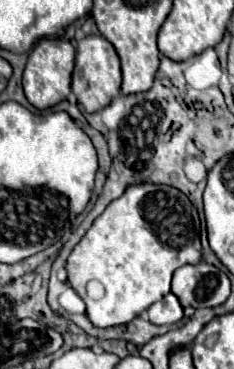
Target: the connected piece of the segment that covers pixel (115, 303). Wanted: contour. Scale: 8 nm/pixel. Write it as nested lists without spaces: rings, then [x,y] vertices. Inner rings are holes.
[[[132,184],[126,192],[112,200],[106,210],[94,220],[90,230],[82,236],[82,240],[74,246],[72,254],[66,260],[66,282],[76,290],[76,294],[86,304],[86,316],[98,328],[110,328],[128,324],[144,310],[148,310],[154,302],[162,300],[170,292],[170,278],[172,272],[184,264],[198,264],[200,262],[200,222],[198,212],[188,200],[186,194],[172,186],[160,184]],[[100,282],[102,296],[90,296],[88,284]]]

